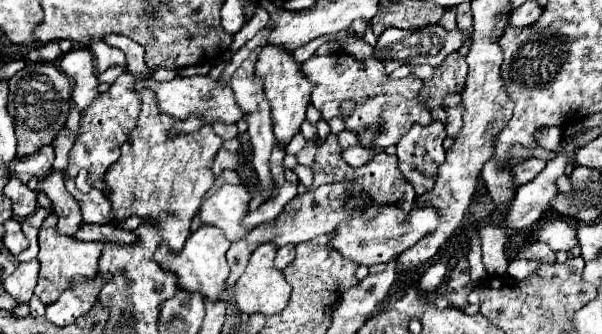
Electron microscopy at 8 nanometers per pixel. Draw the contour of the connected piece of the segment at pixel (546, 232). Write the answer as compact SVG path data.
M552 219L536 229L534 239L550 245L552 251L568 251L576 245L576 231L564 219Z

